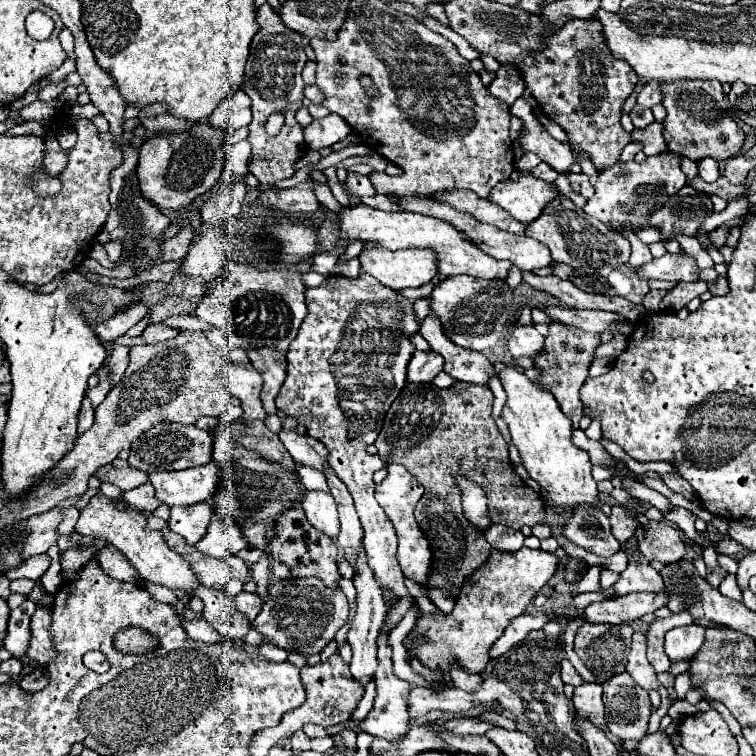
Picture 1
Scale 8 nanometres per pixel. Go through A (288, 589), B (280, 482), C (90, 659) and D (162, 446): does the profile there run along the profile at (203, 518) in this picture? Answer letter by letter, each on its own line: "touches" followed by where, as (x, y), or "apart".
A: apart
B: touches (212, 509)
C: apart
D: apart

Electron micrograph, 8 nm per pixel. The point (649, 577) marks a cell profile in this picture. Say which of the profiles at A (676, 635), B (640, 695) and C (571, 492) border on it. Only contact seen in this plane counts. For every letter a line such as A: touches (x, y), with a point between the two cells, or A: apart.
A: apart
B: apart
C: apart

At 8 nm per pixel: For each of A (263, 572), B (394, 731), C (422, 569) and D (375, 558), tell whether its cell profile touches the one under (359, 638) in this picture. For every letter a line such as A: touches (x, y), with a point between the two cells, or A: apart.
A: apart
B: touches (376, 656)
C: apart
D: touches (372, 571)

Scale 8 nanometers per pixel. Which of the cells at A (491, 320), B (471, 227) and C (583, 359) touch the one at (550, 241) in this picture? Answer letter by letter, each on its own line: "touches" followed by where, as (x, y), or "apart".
A: apart
B: touches (542, 243)
C: apart

